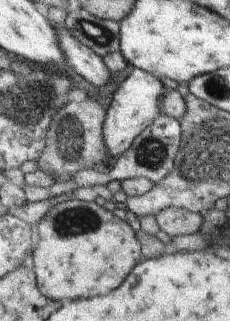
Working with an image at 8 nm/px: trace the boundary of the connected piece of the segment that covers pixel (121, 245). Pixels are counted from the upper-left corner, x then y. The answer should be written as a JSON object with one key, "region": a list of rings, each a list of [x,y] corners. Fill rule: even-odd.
{"region":[[[70,199],[57,203],[38,221],[35,228],[35,276],[40,290],[50,298],[78,300],[110,294],[122,286],[134,264],[144,260],[136,231],[132,230],[126,220],[119,219],[95,201]]]}

